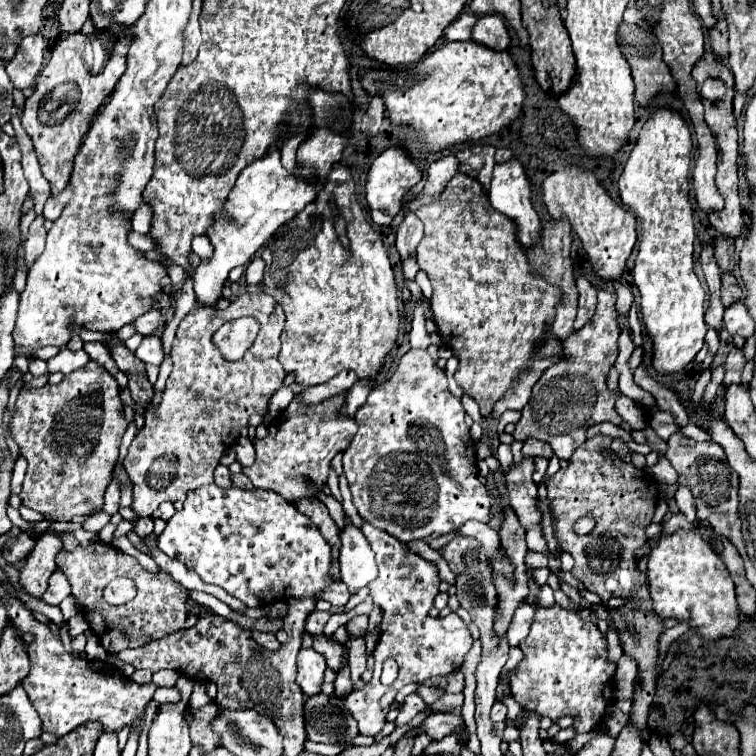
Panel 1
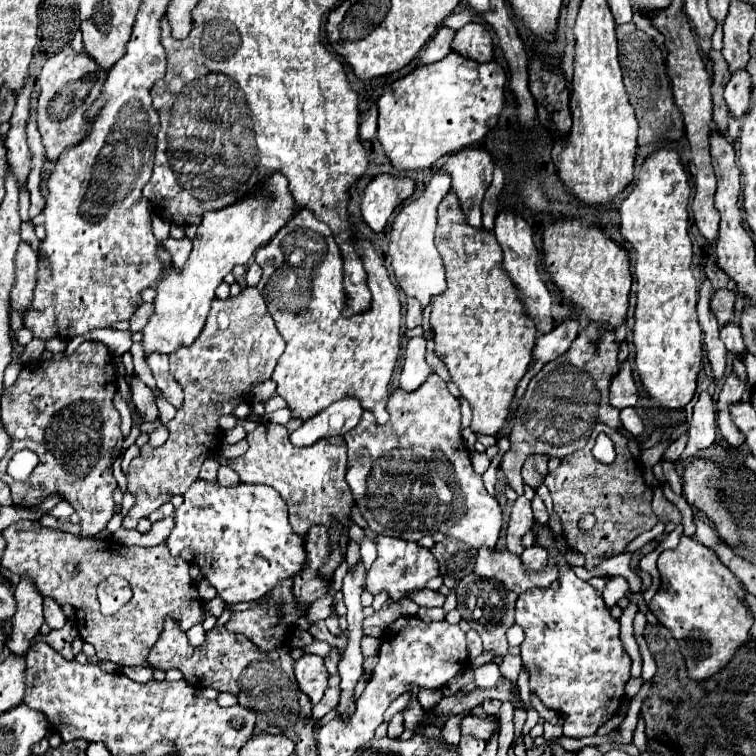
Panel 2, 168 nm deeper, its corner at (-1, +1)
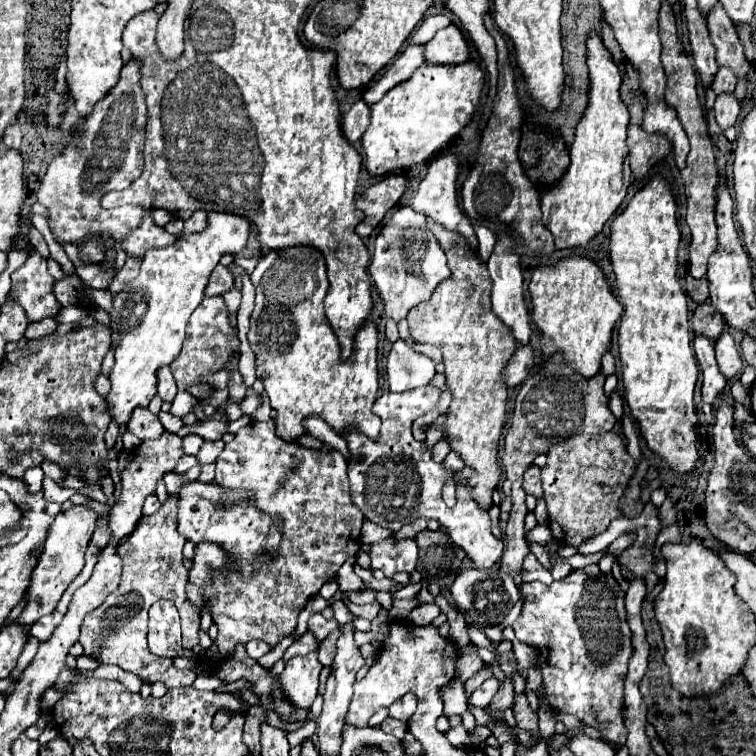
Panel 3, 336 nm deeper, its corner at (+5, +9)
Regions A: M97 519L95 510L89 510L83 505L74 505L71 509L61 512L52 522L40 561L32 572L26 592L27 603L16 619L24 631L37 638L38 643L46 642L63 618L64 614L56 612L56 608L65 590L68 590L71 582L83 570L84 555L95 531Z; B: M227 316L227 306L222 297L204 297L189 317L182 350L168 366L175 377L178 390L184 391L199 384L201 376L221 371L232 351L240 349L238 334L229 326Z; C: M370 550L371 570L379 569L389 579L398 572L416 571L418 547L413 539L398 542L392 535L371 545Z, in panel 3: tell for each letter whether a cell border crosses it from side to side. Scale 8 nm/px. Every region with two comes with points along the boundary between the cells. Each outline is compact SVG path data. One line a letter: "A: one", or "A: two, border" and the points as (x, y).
A: two, border (55, 611), (53, 610), (43, 615), (29, 631)
B: one
C: one

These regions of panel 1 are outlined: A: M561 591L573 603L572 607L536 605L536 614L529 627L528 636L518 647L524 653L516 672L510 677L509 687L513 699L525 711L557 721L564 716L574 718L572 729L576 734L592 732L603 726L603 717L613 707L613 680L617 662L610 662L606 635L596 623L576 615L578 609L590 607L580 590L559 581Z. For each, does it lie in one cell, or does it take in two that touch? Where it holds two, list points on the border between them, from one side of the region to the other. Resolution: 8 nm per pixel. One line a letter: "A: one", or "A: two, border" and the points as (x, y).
A: one

